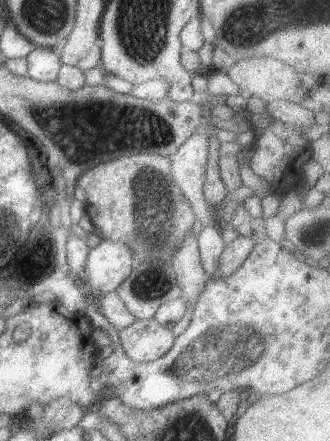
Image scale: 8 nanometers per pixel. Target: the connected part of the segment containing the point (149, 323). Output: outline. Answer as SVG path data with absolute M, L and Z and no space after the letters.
M154 319L135 320L118 332L118 343L126 356L137 363L149 363L164 356L174 342L174 335Z

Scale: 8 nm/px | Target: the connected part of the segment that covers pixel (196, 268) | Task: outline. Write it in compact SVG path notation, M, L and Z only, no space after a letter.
M195 229L188 231L182 241L177 242L178 248L169 262L175 270L176 284L182 293L179 297L185 302L186 309L195 304L207 283L205 272L201 270L203 267L200 264L195 233Z

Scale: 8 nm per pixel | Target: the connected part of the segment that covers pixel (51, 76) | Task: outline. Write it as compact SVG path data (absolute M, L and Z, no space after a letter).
M36 47L25 60L29 77L38 82L56 81L62 66L58 52L48 47Z

